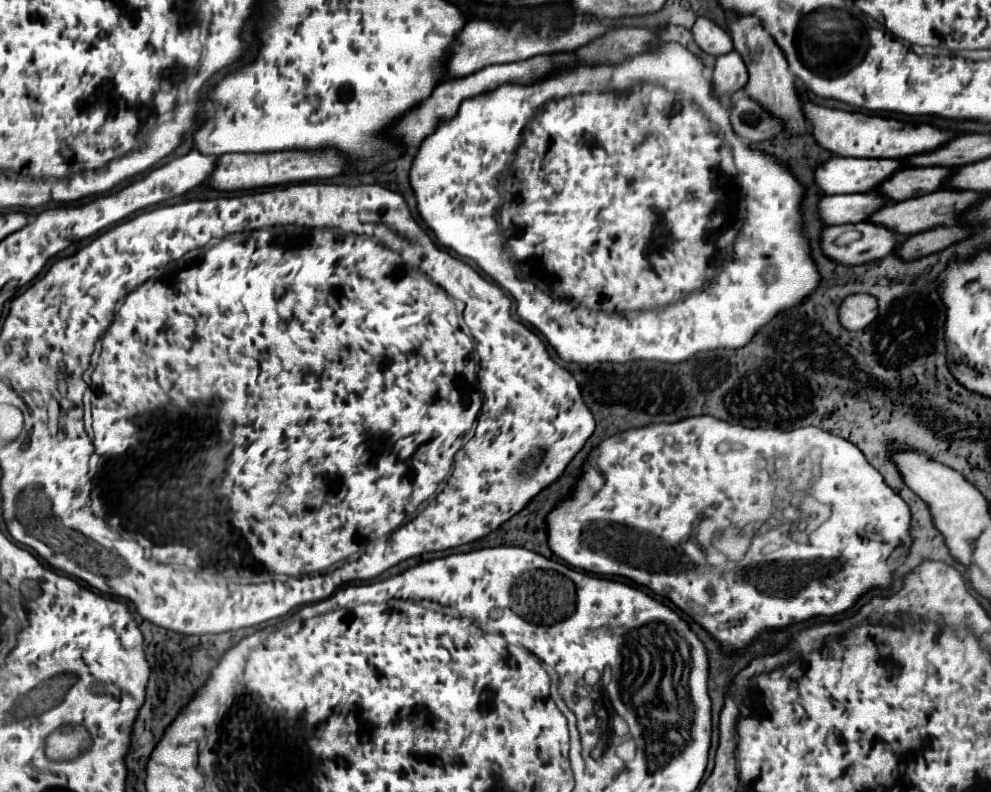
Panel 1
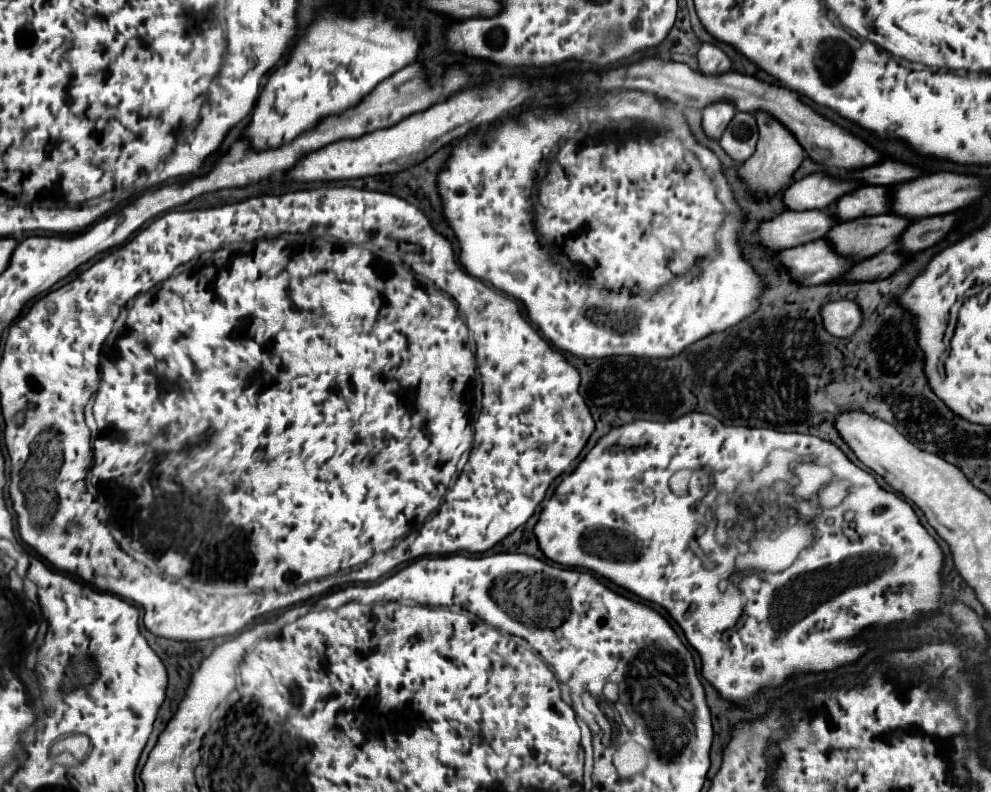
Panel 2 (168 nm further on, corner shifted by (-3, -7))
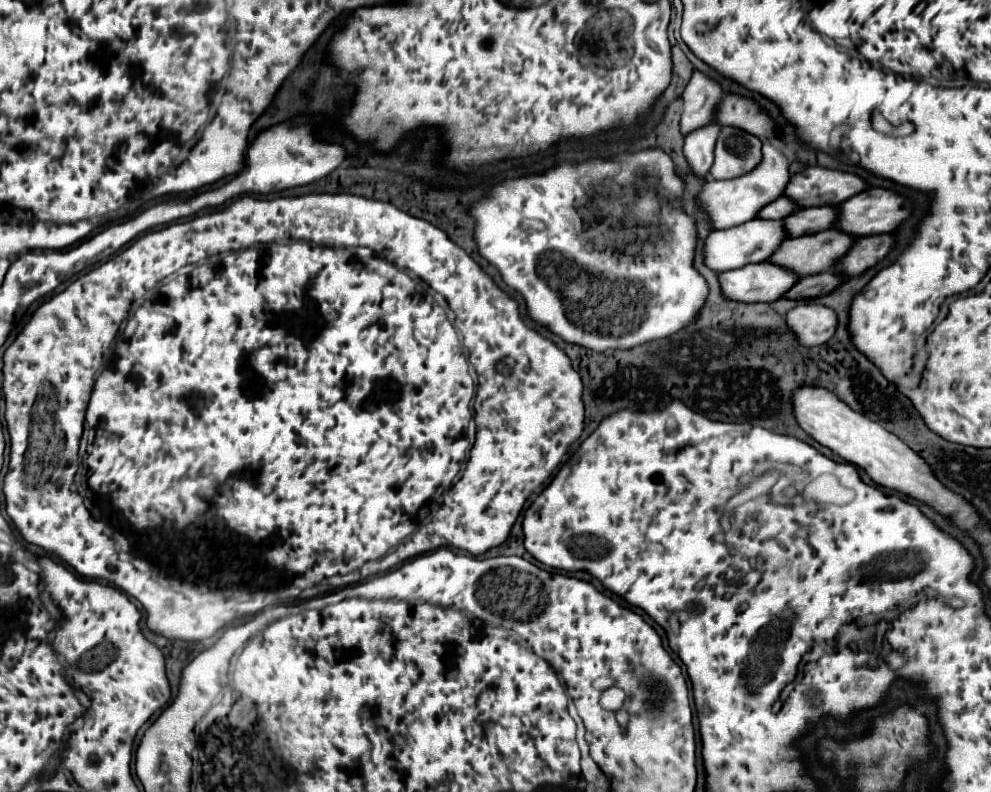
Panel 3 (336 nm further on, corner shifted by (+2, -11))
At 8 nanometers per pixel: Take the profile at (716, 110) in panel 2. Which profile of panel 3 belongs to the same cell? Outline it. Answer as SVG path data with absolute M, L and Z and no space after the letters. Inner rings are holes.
M712 122L688 132L684 142L684 154L698 176L706 176L714 162L714 146L720 134L720 124Z

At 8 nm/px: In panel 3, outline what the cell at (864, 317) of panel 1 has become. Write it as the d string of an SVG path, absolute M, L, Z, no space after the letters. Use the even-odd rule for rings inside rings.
M798 304L788 312L788 324L792 324L792 330L796 336L800 336L800 342L808 348L826 344L838 328L838 316L832 308L822 304Z

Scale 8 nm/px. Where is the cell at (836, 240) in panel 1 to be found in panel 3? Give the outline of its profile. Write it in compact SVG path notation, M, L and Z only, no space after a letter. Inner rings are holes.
M758 262L720 274L722 292L740 302L772 302L800 280L800 276L778 264Z

